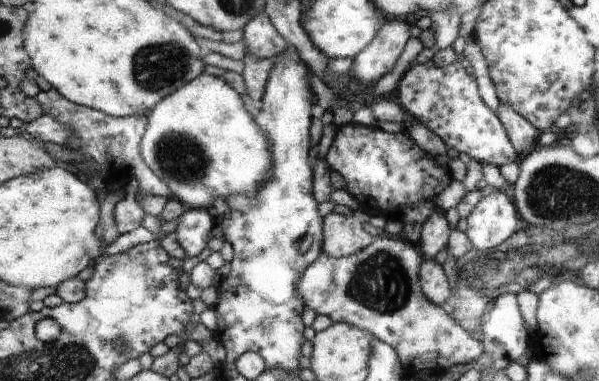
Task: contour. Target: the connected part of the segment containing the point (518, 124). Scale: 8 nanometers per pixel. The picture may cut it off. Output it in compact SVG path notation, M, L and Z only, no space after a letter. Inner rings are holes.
M499 106L497 115L500 121L504 123L505 130L508 131L512 145L516 147L517 154L523 158L537 146L538 137L541 132L532 124L529 124L523 116L513 112L509 106Z

